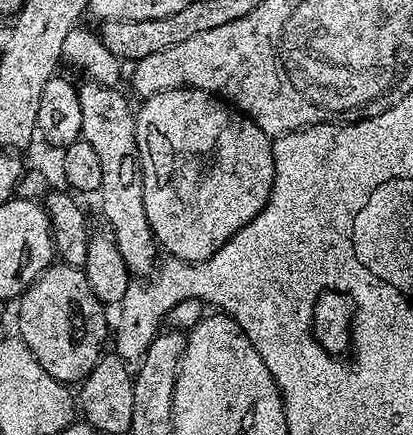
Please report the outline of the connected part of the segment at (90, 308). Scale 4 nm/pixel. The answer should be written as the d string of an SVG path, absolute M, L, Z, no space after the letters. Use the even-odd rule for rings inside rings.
M51 263L47 269L31 283L22 294L18 305L18 330L17 336L22 339L28 349L40 363L52 375L53 379L65 383L80 383L96 367L101 359L104 346L108 341L108 329L106 333L106 313L103 303L92 295L92 287L88 287L85 268L76 265L64 265Z

